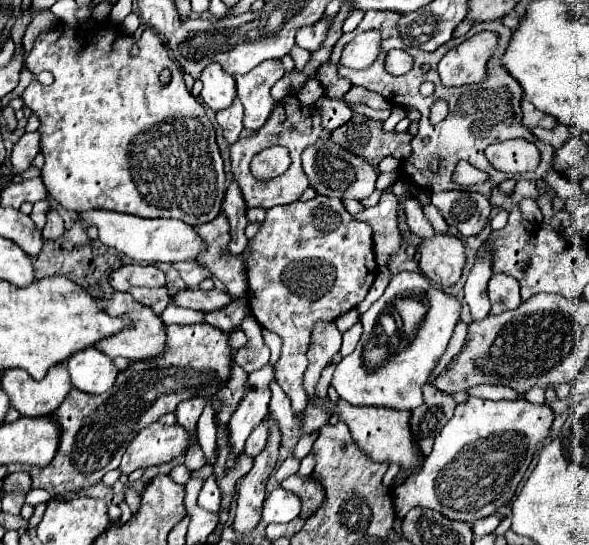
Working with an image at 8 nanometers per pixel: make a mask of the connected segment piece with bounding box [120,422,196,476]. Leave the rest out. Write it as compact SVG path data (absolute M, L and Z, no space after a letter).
M150 424L128 444L120 470L124 476L132 474L138 468L150 468L166 464L182 454L188 452L190 444L196 440L196 434L188 434L184 426L164 426L164 424Z

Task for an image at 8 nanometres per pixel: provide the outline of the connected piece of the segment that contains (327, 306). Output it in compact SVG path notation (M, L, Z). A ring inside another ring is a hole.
M316 196L308 202L292 202L286 206L276 206L266 212L266 220L260 226L258 234L248 240L248 262L246 262L246 278L248 278L248 302L254 318L262 324L262 328L276 332L284 346L282 356L276 364L276 380L282 390L288 394L292 402L292 410L296 416L308 406L308 392L304 390L304 372L308 368L308 350L310 338L316 322L336 322L338 316L356 308L368 294L376 274L378 264L372 248L372 228L364 222L356 222L344 208L338 198Z

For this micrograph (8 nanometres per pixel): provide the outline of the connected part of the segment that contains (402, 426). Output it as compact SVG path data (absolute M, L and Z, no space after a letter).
M330 400L322 402L324 408L338 412L340 420L344 420L352 432L352 438L356 440L356 444L376 462L388 462L388 464L400 464L402 470L410 470L410 474L414 474L420 464L422 464L422 456L412 440L412 432L410 432L410 412L406 410L392 410L392 408L364 408L364 406L350 406L348 402L340 400L338 404L332 404Z

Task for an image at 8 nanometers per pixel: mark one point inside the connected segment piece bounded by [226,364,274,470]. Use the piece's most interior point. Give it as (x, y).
(250, 414)

